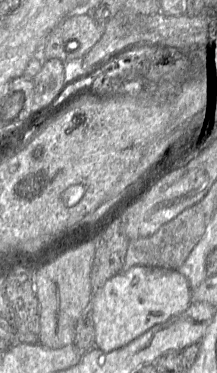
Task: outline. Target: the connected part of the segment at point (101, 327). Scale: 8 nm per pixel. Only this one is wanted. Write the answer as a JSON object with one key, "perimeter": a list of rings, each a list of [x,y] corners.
{"perimeter":[[[133,266],[110,278],[92,298],[95,348],[110,352],[182,313],[192,302],[192,288],[178,270]]]}

